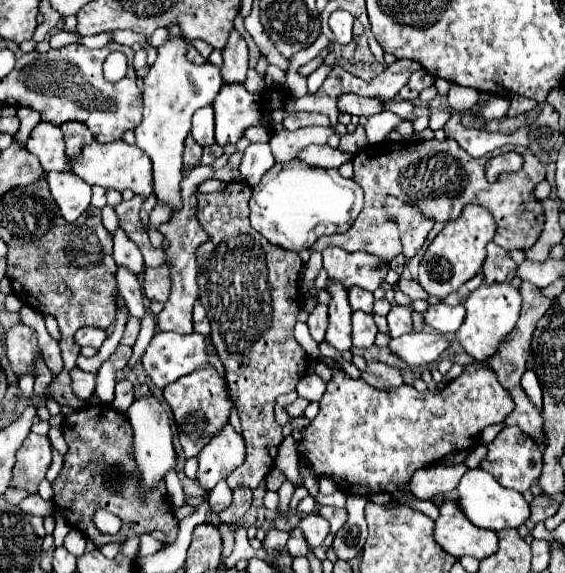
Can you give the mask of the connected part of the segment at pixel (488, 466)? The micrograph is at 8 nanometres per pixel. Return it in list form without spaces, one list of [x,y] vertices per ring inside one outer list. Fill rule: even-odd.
[[[505,427],[491,443],[487,443],[487,455],[479,463],[479,469],[491,473],[503,487],[515,489],[519,493],[525,493],[533,481],[539,479],[543,467],[543,455],[537,447],[537,443],[525,435],[519,427]]]

